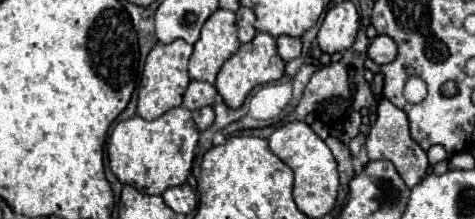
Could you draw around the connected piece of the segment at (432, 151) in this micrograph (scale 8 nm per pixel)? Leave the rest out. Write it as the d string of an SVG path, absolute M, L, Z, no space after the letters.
M439 144L431 146L431 148L427 150L427 156L429 156L429 162L431 162L431 166L435 166L437 162L441 162L441 160L447 160L447 158L449 158L447 150L445 150L443 146L439 146Z

